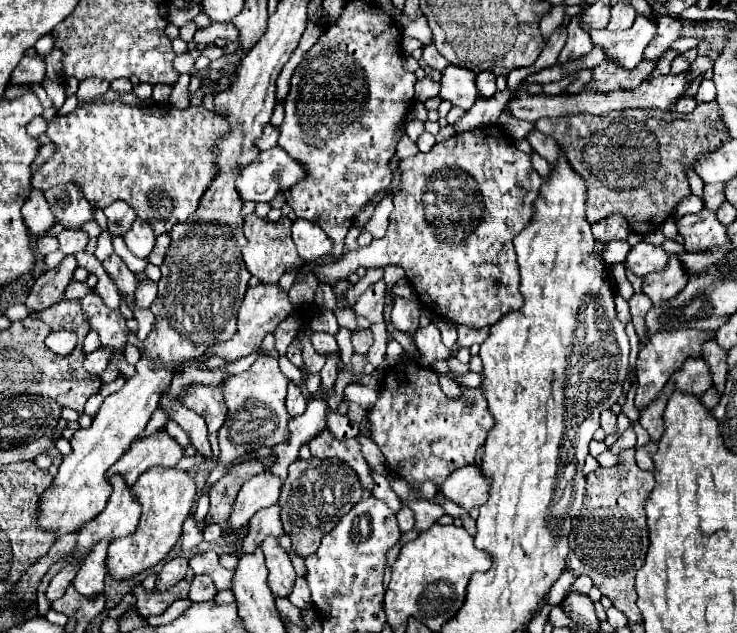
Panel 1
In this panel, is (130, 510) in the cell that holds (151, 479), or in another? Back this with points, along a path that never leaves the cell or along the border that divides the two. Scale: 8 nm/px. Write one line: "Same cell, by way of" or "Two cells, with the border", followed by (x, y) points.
Two cells, with the border (111, 541), (133, 534), (138, 527), (141, 516), (141, 504), (138, 497), (133, 493), (132, 487)

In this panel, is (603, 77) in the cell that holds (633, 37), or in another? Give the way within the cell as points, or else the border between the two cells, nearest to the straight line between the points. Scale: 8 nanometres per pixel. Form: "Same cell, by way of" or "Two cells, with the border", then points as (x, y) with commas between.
Two cells, with the border (607, 59), (617, 61), (617, 63), (621, 65), (623, 69), (633, 70), (636, 69), (636, 66), (639, 65), (639, 63), (644, 58)

